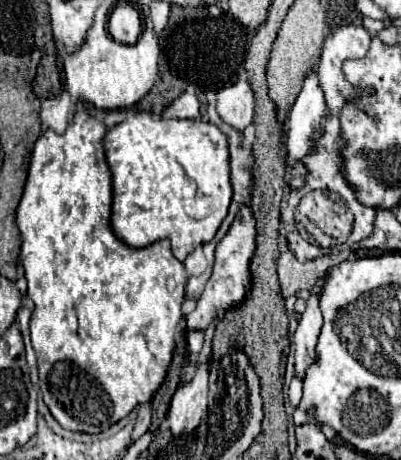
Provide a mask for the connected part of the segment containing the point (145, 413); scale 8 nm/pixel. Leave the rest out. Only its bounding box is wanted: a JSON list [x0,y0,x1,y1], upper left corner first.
[131,402,151,440]

